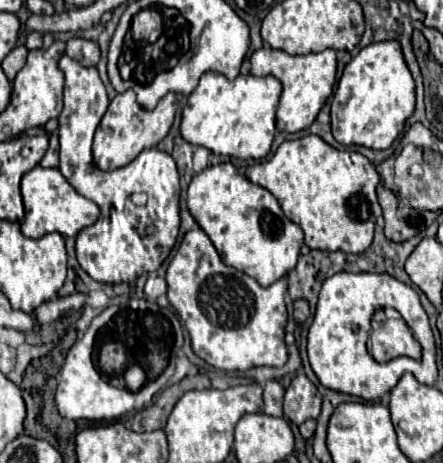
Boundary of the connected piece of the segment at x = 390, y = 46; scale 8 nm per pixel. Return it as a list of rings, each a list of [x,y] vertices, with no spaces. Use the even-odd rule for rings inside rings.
[[[397,40],[373,42],[361,48],[359,54],[343,70],[343,76],[337,84],[337,90],[333,94],[333,104],[331,104],[331,132],[333,138],[343,146],[357,144],[373,150],[385,150],[403,132],[405,122],[413,114],[413,110],[415,110],[415,82],[403,60],[399,42]]]

